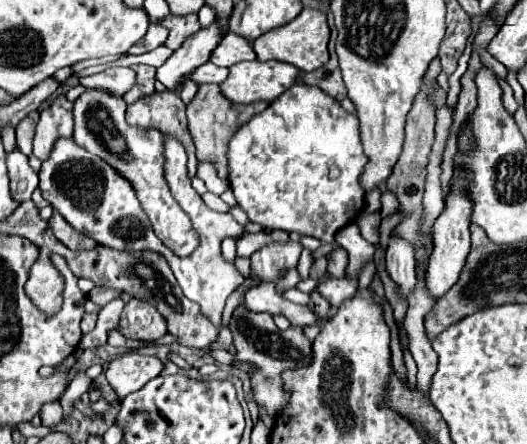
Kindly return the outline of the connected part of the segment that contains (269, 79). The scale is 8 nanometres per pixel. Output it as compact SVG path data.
M242 61L230 67L230 75L220 87L232 103L274 101L302 75L304 71L284 61Z

